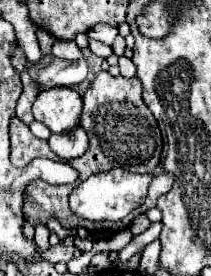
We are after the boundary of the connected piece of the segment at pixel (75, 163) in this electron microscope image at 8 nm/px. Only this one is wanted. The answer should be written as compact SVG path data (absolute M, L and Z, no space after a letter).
M99 72L95 76L95 80L91 82L89 90L83 96L83 114L81 114L83 116L83 128L89 134L89 148L81 158L67 160L67 164L71 164L73 168L79 170L79 180L77 182L83 182L91 174L107 172L107 170L113 170L113 168L125 168L129 172L149 174L159 166L161 150L163 150L161 130L157 126L155 116L151 114L151 110L143 102L141 94L143 94L143 86L141 86L141 80L137 76L123 78L123 76L111 76L107 72Z

